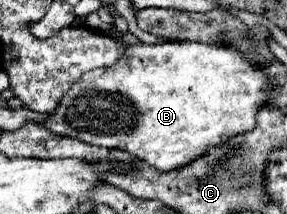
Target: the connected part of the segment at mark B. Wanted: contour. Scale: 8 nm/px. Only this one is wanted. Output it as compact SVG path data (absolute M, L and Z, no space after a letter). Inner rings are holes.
M188 41L158 45L136 43L124 47L126 51L114 65L86 71L80 81L72 83L56 111L44 121L44 127L84 143L128 151L156 171L172 171L188 165L194 157L200 157L210 145L220 145L230 141L236 133L250 131L256 123L256 111L266 105L268 77L264 77L260 69L252 69L252 65L248 65L232 47Z

